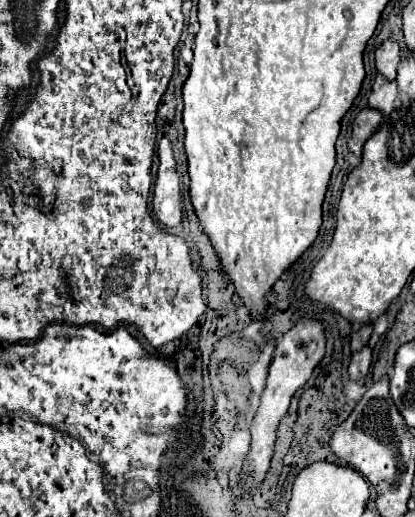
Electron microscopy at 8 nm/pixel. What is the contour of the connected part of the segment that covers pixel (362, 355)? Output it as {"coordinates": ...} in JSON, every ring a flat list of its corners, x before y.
{"coordinates":[[365,345,359,351,353,351,351,363,349,363,349,379,351,381,363,379,369,373,369,365,371,365,371,349,369,349,369,345]]}

